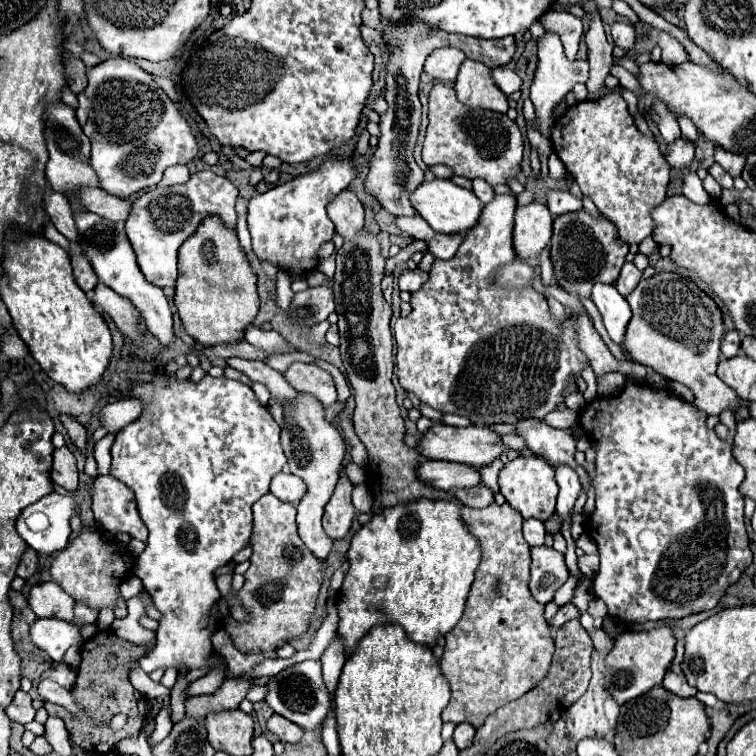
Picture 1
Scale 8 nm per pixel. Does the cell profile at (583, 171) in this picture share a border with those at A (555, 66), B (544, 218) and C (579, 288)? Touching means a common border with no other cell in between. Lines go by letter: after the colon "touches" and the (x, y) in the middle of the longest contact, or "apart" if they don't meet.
A: touches (552, 129)
B: apart
C: touches (615, 227)

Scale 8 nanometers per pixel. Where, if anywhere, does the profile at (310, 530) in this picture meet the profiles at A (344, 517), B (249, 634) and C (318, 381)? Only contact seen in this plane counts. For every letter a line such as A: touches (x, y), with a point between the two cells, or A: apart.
A: touches (325, 506)
B: touches (303, 541)
C: touches (313, 396)

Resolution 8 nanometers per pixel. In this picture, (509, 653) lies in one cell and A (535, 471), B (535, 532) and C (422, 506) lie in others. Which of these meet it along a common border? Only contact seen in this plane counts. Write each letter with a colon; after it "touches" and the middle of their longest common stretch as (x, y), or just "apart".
A: touches (515, 509)
B: touches (523, 534)
C: touches (475, 570)

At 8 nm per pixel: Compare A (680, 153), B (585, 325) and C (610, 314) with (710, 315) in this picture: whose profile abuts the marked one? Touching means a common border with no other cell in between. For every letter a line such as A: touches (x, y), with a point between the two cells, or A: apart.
A: apart
B: touches (639, 363)
C: touches (629, 319)

